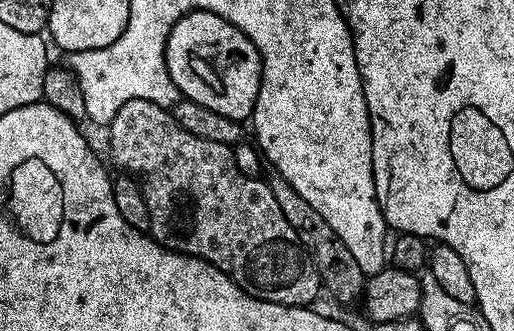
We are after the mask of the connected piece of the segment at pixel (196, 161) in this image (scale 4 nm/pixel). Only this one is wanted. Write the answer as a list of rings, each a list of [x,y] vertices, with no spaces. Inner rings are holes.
[[[131,100],[121,110],[117,110],[115,117],[109,125],[111,131],[111,160],[110,163],[119,167],[118,171],[130,174],[138,180],[139,188],[143,191],[145,206],[149,206],[149,235],[152,240],[157,241],[162,248],[168,248],[174,252],[184,252],[187,256],[196,256],[221,270],[234,284],[241,286],[250,296],[256,296],[262,300],[268,300],[274,304],[298,304],[307,306],[312,303],[318,292],[321,292],[319,275],[313,266],[311,259],[307,257],[307,250],[303,243],[297,238],[293,226],[289,226],[289,218],[281,214],[281,206],[277,206],[277,198],[273,198],[273,190],[269,190],[266,179],[246,176],[237,170],[234,151],[228,145],[221,142],[205,142],[205,138],[197,138],[189,134],[189,130],[181,130],[177,122],[171,117],[168,109],[157,106],[148,100]]]

